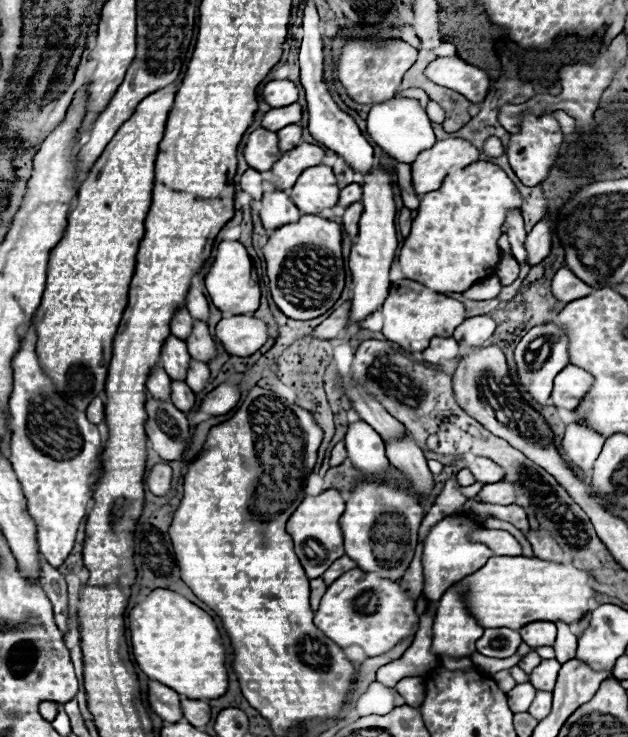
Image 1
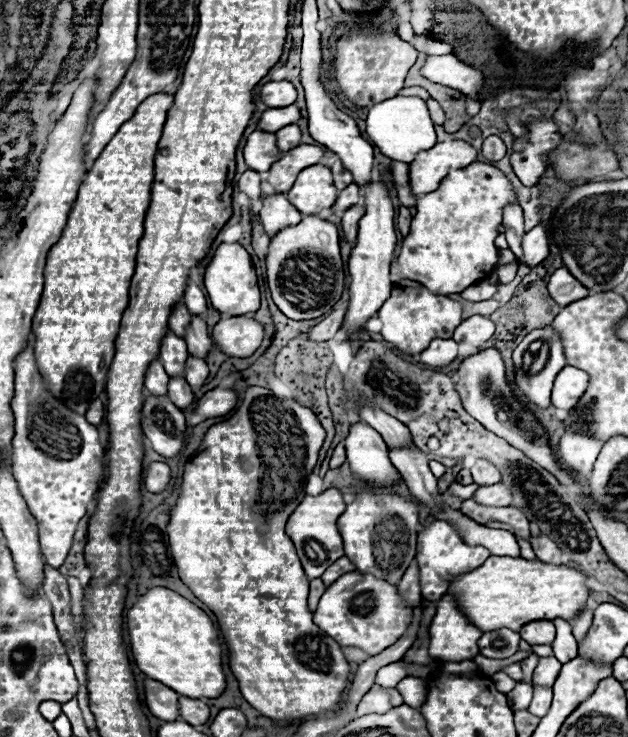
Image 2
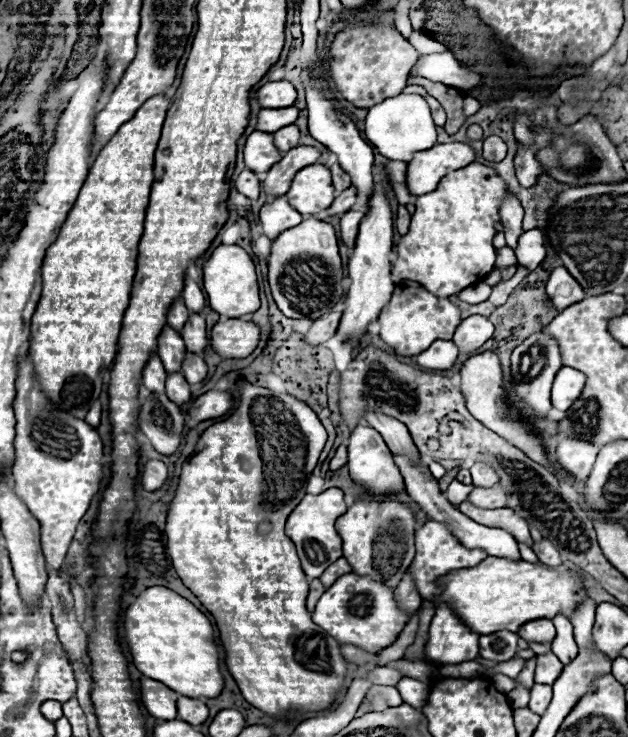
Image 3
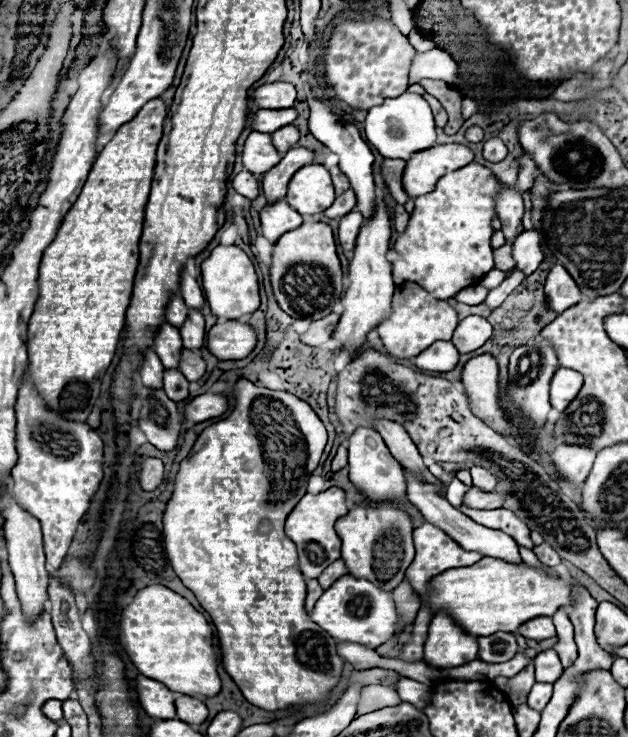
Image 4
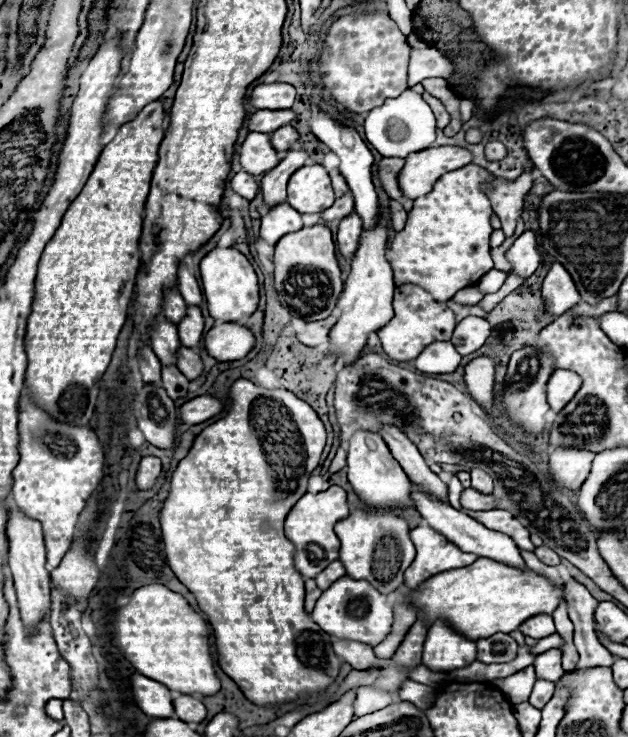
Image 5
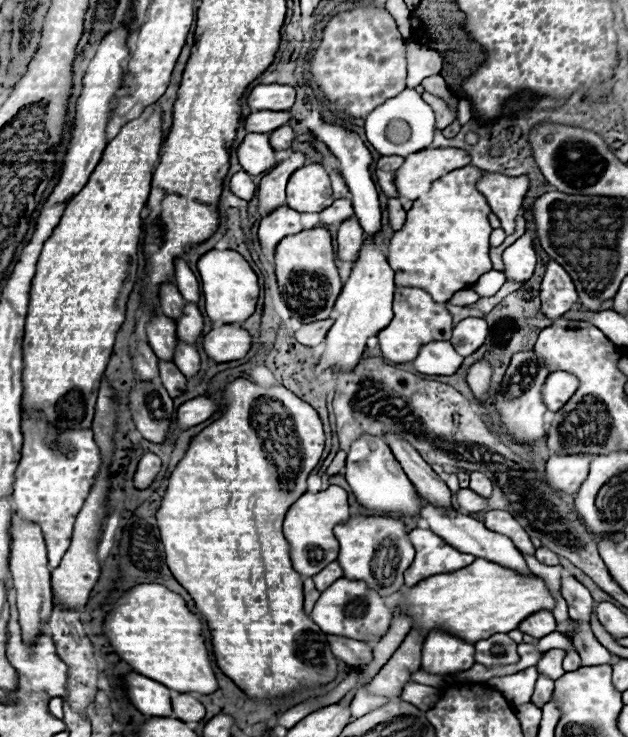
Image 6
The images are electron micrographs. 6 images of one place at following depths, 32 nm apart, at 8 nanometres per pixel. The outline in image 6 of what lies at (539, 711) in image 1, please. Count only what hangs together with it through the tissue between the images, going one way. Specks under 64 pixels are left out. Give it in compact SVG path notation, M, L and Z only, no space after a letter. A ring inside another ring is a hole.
M540 676L536 680L536 688L534 688L534 694L532 694L532 700L530 702L534 706L542 708L552 698L552 692L554 692L554 682L548 680L548 678L544 678L544 676Z

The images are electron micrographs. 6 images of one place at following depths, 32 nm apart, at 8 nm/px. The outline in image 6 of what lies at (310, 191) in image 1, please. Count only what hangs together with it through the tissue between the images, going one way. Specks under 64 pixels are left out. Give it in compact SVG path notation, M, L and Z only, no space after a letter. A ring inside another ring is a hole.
M322 164L298 168L288 180L286 204L298 212L320 212L334 202L330 178Z

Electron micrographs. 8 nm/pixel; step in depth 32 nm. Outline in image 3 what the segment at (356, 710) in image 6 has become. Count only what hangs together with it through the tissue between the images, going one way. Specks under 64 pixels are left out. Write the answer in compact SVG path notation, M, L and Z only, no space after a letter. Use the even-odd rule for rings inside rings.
M380 685L371 686L365 694L364 700L374 696L375 693L384 697L390 707L399 706L403 703L403 700L395 687Z

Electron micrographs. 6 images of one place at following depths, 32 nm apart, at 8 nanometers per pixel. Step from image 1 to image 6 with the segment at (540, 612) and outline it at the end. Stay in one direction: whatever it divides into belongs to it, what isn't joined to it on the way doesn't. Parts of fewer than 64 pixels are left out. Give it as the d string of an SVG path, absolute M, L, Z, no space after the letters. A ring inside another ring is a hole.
M476 558L470 566L458 572L436 574L422 580L404 592L396 600L396 606L410 612L414 618L412 626L420 626L422 634L428 634L432 628L440 626L446 632L474 644L476 640L484 640L496 632L506 634L516 630L520 622L536 612L550 612L556 606L556 600L540 576L524 576L496 562Z

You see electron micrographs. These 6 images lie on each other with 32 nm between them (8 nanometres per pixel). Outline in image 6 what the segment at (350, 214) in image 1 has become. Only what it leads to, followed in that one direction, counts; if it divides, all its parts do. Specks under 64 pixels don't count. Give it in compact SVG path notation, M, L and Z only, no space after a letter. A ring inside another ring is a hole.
M350 216L348 220L344 220L340 224L336 240L338 240L338 256L340 256L340 260L354 262L356 256L358 256L358 250L362 246L362 240L364 240L364 230L362 230L356 216Z

